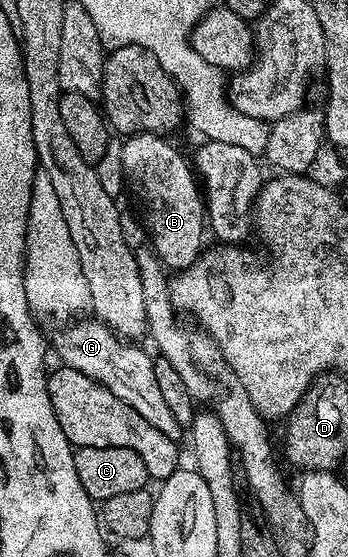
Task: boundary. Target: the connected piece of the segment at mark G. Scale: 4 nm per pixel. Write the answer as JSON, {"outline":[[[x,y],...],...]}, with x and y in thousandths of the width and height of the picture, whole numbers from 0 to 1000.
{"outline":[[[276,569],[236,571],[230,576],[210,576],[187,589],[164,609],[164,637],[184,657],[216,662],[250,677],[270,680],[284,691],[319,698],[342,720],[376,727],[388,741],[422,756],[422,763],[445,763],[457,777],[480,785],[517,790],[526,781],[526,768],[514,756],[503,756],[489,731],[480,727],[468,706],[457,700],[457,689],[445,684],[443,639],[425,637],[411,625],[394,623],[391,614],[339,605],[302,580]]]}

